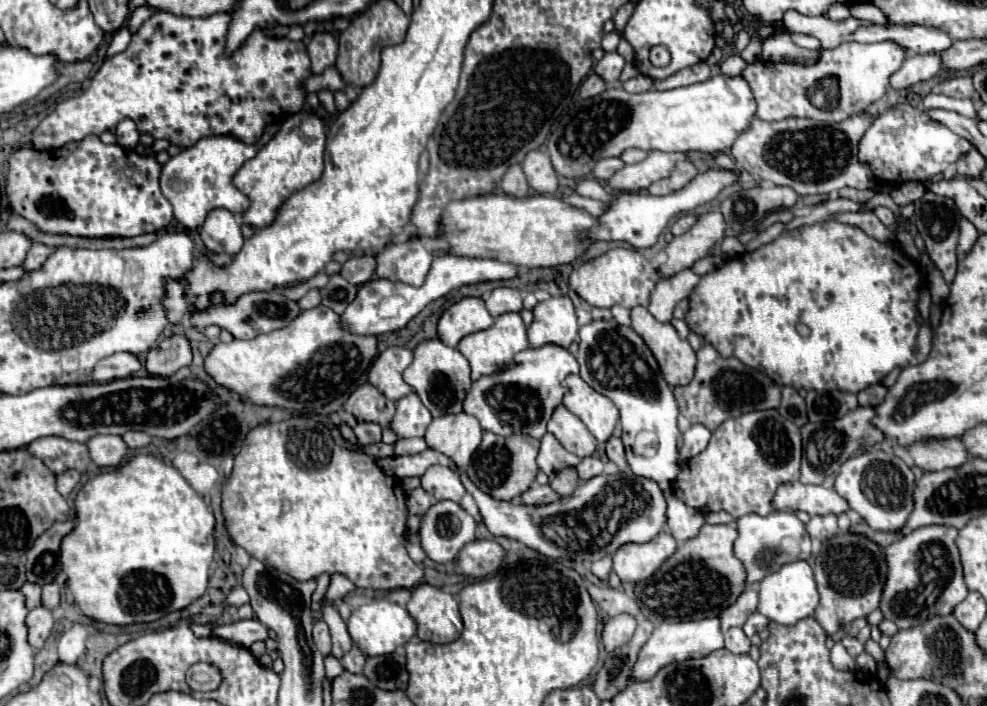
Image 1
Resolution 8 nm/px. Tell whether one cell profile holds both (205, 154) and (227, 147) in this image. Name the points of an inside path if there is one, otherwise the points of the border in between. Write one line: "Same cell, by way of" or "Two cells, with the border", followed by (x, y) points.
Same cell, by way of (225, 144)

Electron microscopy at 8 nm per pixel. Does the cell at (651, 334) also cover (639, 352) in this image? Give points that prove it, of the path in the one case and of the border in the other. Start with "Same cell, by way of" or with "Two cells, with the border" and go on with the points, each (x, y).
Two cells, with the border (631, 327), (648, 345), (648, 348), (650, 348), (658, 361), (660, 370), (664, 375), (664, 380), (673, 387)

